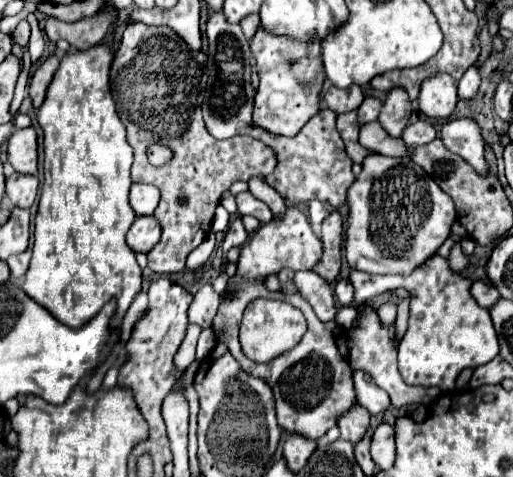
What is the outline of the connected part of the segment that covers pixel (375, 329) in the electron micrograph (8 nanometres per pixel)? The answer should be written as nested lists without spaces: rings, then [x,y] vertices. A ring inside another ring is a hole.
[[[367,307],[361,317],[359,317],[359,329],[357,331],[351,331],[349,333],[349,363],[355,367],[355,369],[363,369],[367,367],[367,373],[375,379],[375,383],[385,389],[391,397],[391,405],[397,407],[397,409],[403,409],[403,407],[411,407],[411,405],[428,404],[441,394],[439,387],[429,387],[418,389],[418,386],[407,385],[399,371],[397,371],[397,349],[393,345],[393,337],[395,337],[395,331],[393,327],[391,329],[383,329],[381,323],[379,323],[379,317],[377,317],[377,311]]]

